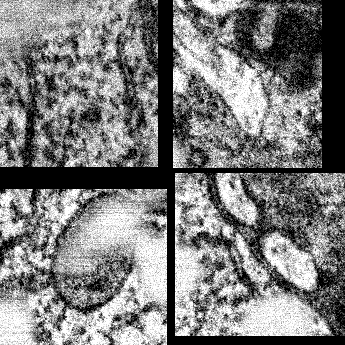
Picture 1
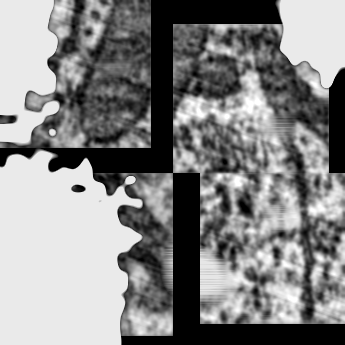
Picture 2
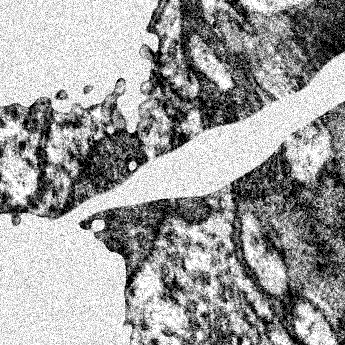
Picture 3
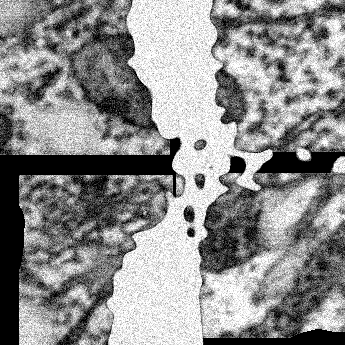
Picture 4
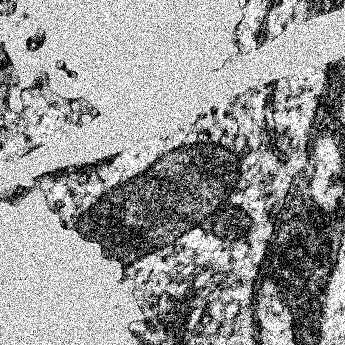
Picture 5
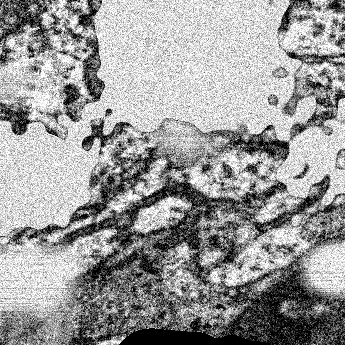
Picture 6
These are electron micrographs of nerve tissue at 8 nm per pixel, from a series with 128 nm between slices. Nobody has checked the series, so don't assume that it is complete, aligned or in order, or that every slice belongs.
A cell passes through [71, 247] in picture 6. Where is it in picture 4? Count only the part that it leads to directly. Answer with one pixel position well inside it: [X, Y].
[104, 316]

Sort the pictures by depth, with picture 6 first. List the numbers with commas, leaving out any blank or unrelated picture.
6, 1, 3, 4, 5, 2

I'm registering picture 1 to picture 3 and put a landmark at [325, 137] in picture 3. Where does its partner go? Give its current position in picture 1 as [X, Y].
[280, 105]

